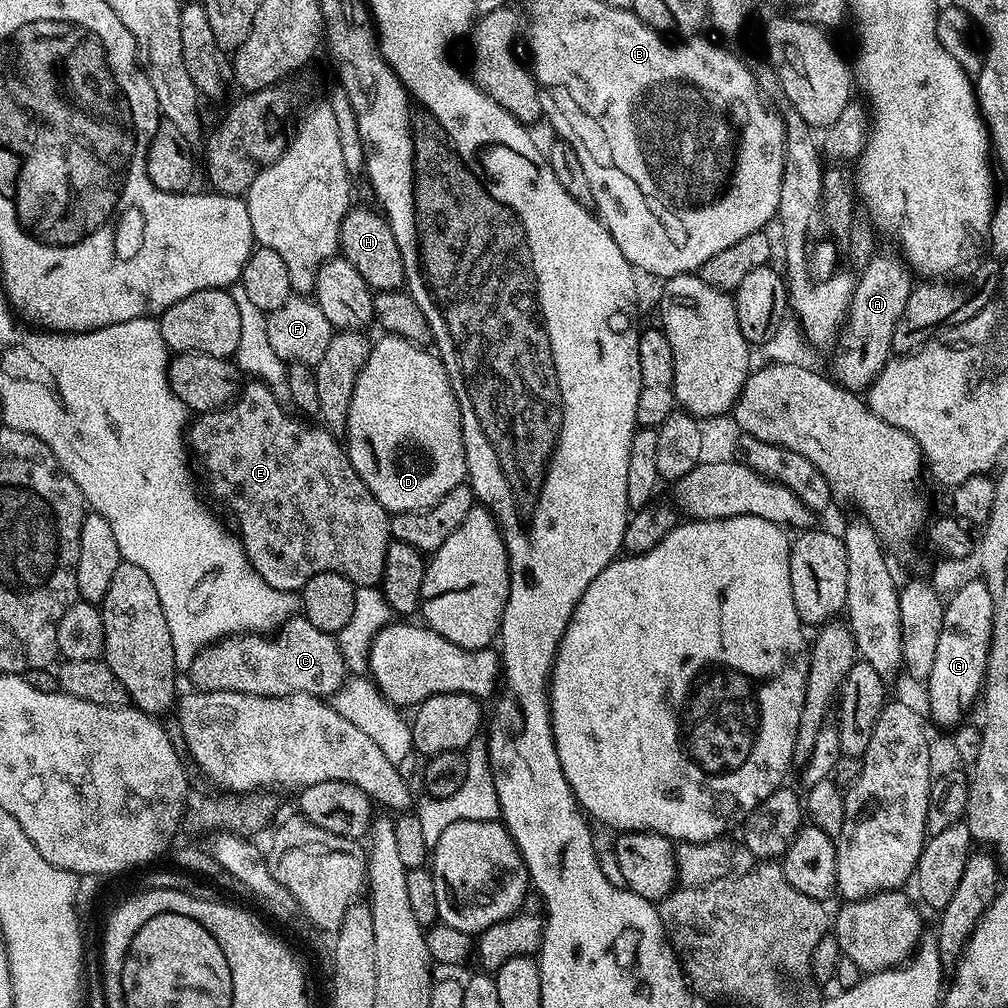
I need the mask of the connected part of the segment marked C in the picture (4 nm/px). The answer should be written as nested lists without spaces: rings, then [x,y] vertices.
[[[297,614],[289,616],[273,636],[246,632],[235,636],[223,636],[221,640],[207,644],[190,661],[186,675],[192,679],[191,687],[201,692],[241,692],[255,696],[293,696],[305,692],[307,696],[332,698],[344,685],[346,667],[337,644],[337,637],[318,630],[303,614]]]

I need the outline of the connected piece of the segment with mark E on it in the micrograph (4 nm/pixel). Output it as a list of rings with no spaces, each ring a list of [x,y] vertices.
[[[252,378],[241,387],[235,397],[228,401],[223,408],[215,408],[212,412],[201,412],[191,421],[186,432],[186,443],[193,453],[200,455],[200,464],[204,467],[204,472],[208,475],[208,488],[212,491],[212,496],[222,503],[228,504],[230,511],[236,515],[236,528],[240,545],[244,548],[246,558],[254,566],[254,570],[274,590],[283,592],[299,593],[308,579],[323,571],[334,571],[344,575],[350,583],[359,586],[361,589],[371,589],[379,585],[380,579],[384,576],[384,563],[386,562],[386,550],[390,543],[390,533],[388,531],[388,521],[390,514],[370,494],[366,482],[358,478],[354,466],[350,462],[345,445],[335,440],[331,431],[325,430],[319,423],[307,424],[307,419],[299,415],[291,416],[285,405],[279,404],[263,381]]]

